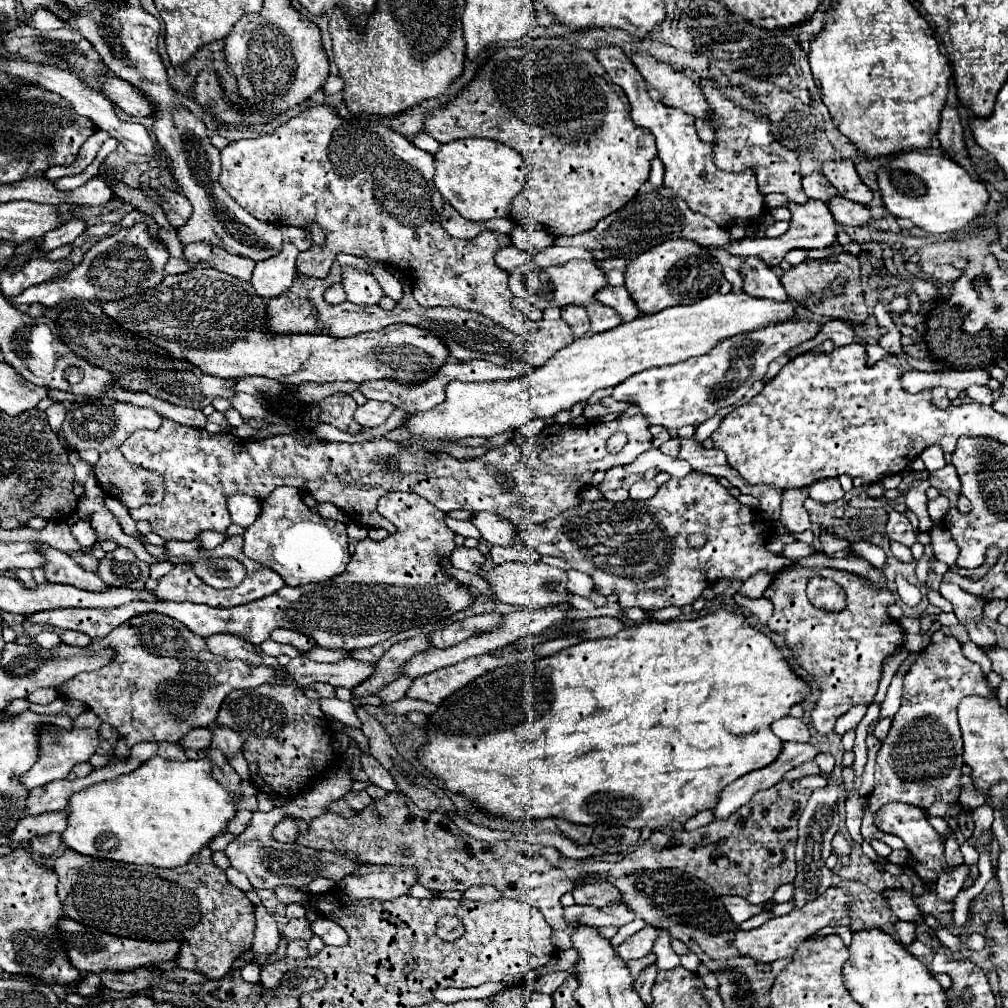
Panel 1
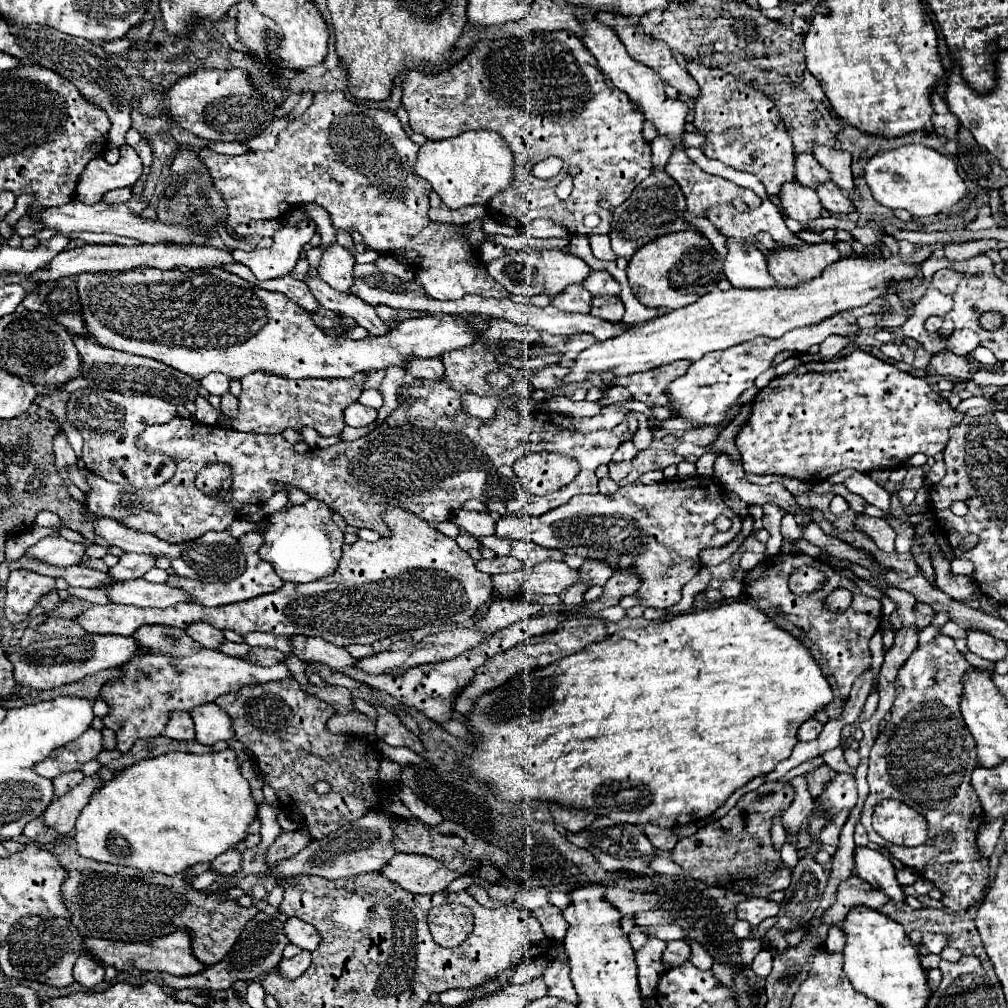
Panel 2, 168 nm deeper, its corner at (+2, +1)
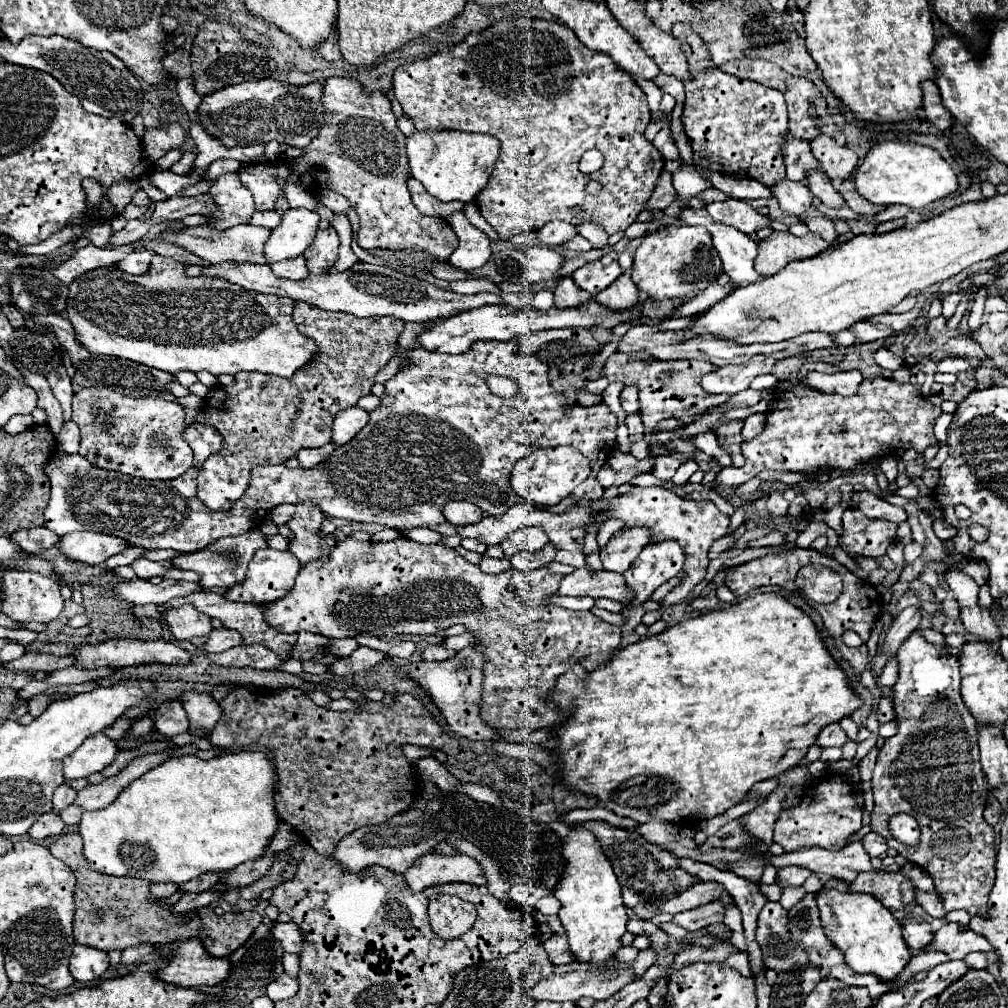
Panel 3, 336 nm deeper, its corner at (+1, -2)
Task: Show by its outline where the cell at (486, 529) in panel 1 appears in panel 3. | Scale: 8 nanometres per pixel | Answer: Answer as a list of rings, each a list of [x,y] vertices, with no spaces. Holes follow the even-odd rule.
[[[447,502],[441,508],[443,516],[447,518],[447,522],[455,524],[455,526],[467,526],[467,524],[475,524],[483,518],[481,510],[471,504],[471,502]]]

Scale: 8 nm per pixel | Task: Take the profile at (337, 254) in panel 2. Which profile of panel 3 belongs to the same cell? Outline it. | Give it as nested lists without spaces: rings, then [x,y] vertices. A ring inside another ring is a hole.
[[[331,226],[325,230],[319,228],[315,234],[315,240],[303,252],[309,272],[311,274],[323,274],[337,260],[337,248],[339,248],[337,232]]]

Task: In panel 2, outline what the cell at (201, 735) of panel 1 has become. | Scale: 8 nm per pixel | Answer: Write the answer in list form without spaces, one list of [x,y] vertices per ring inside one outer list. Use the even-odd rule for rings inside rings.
[[[172,713],[162,735],[170,739],[178,739],[178,741],[194,741],[196,731],[194,731],[192,717],[188,713]]]

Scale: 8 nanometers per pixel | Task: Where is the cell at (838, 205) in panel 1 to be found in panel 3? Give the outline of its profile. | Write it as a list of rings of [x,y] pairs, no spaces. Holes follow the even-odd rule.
[[[809,170],[807,172],[807,186],[809,190],[827,206],[831,208],[837,208],[837,206],[843,206],[845,200],[843,196],[833,188],[829,176],[823,172],[823,170]]]

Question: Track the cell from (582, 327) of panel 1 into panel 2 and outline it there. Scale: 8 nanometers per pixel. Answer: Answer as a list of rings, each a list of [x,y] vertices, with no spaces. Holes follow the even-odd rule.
[[[570,285],[570,289],[564,289],[562,293],[558,293],[558,297],[552,299],[552,305],[558,311],[588,313],[590,301],[592,301],[592,295],[582,285]]]

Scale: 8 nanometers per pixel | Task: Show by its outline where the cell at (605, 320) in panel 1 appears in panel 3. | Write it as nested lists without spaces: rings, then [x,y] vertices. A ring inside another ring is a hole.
[[[625,270],[609,288],[599,292],[595,298],[601,304],[607,304],[607,308],[631,308],[631,304],[637,304],[639,288],[631,280],[631,270]]]

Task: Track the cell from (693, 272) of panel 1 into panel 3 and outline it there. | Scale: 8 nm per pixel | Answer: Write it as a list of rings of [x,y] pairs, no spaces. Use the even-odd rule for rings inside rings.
[[[664,226],[643,238],[635,250],[633,282],[653,300],[693,298],[723,272],[721,260],[711,244],[711,234],[701,226]]]

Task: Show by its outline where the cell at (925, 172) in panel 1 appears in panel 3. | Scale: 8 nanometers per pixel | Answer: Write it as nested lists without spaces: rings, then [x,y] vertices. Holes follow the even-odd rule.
[[[881,142],[871,146],[851,180],[855,190],[871,204],[905,204],[911,210],[919,210],[935,200],[947,198],[957,190],[957,176],[941,154],[915,142]]]

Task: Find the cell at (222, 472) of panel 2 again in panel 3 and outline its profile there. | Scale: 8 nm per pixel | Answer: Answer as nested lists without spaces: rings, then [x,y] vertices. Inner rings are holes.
[[[295,302],[293,322],[297,324],[303,336],[311,338],[317,344],[315,358],[299,368],[291,378],[267,376],[259,372],[239,372],[235,374],[235,384],[215,386],[207,392],[195,424],[213,426],[223,436],[223,446],[219,452],[211,454],[199,470],[199,500],[211,510],[229,510],[249,488],[249,474],[257,466],[265,464],[283,464],[293,458],[301,448],[319,448],[331,440],[331,420],[337,412],[357,406],[357,400],[371,392],[375,384],[375,374],[391,360],[397,352],[399,334],[405,328],[405,322],[393,316],[383,318],[357,318],[347,312],[327,312],[307,302]]]

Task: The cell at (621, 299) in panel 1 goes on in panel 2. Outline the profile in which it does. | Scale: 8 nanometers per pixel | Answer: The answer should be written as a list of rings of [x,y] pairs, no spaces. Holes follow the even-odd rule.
[[[592,271],[590,277],[582,283],[594,297],[596,295],[620,295],[618,281],[606,271]]]

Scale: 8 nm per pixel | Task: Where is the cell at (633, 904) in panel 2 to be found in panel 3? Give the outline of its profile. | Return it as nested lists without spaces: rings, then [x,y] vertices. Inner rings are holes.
[[[699,882],[695,886],[691,886],[687,892],[671,898],[671,900],[665,900],[661,906],[659,906],[659,914],[661,912],[685,912],[685,910],[693,910],[693,908],[699,908],[699,906],[705,906],[713,900],[717,900],[721,894],[725,892],[725,888],[717,882]]]

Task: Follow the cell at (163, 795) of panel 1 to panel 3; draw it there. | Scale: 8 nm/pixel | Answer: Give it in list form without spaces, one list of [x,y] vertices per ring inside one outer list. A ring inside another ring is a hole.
[[[237,752],[237,754],[221,754],[215,756],[211,760],[201,760],[197,756],[179,756],[179,758],[171,758],[169,762],[165,762],[163,766],[157,766],[153,770],[149,770],[147,774],[143,774],[139,780],[135,780],[129,788],[125,788],[119,798],[103,808],[103,810],[91,810],[85,812],[81,822],[79,822],[79,834],[83,836],[83,846],[85,846],[85,858],[89,860],[91,868],[109,874],[109,876],[135,876],[135,878],[143,878],[143,880],[151,880],[151,882],[171,882],[171,884],[183,884],[189,882],[205,872],[225,872],[231,870],[247,860],[255,860],[261,858],[265,854],[265,848],[269,846],[269,840],[273,838],[273,834],[279,828],[279,814],[275,810],[275,792],[277,792],[277,770],[275,764],[267,758],[265,752]]]

